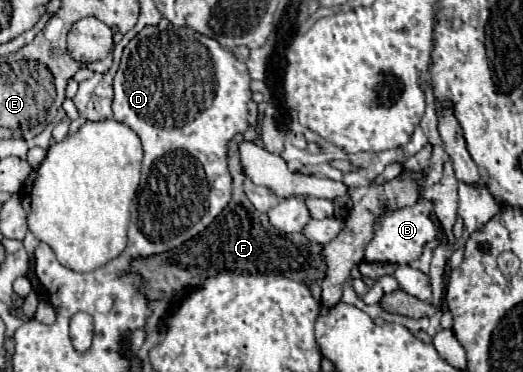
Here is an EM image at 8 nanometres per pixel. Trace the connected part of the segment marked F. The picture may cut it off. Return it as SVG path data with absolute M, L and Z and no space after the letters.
M236 176L234 178L234 190L232 190L232 200L230 204L216 216L216 220L198 236L194 236L192 240L184 242L182 246L170 250L170 252L164 252L164 254L156 254L152 258L138 258L132 262L132 270L138 272L146 284L142 286L144 294L150 298L150 300L160 300L164 298L164 294L168 294L172 298L172 294L180 292L180 288L196 288L200 286L204 280L216 276L216 274L222 274L222 272L238 272L238 274L280 274L280 276L286 276L286 278L292 278L296 282L302 282L306 286L322 280L326 276L326 262L322 258L322 244L316 244L316 242L310 242L306 240L304 236L296 234L296 240L284 232L280 232L278 228L274 228L268 220L266 214L260 214L252 204L250 200L246 198L244 194L244 176Z

